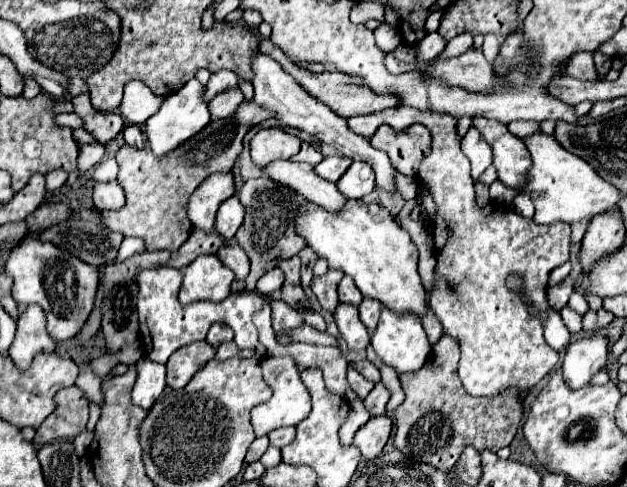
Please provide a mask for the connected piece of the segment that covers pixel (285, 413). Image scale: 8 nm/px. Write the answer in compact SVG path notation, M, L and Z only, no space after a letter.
M266 356L260 362L260 368L262 368L264 382L272 388L274 394L272 394L270 400L266 400L266 402L252 408L252 426L254 426L256 436L270 434L272 430L282 428L282 426L300 424L310 412L310 394L308 394L308 390L304 388L302 380L300 380L300 372L294 364L294 358L292 356Z

